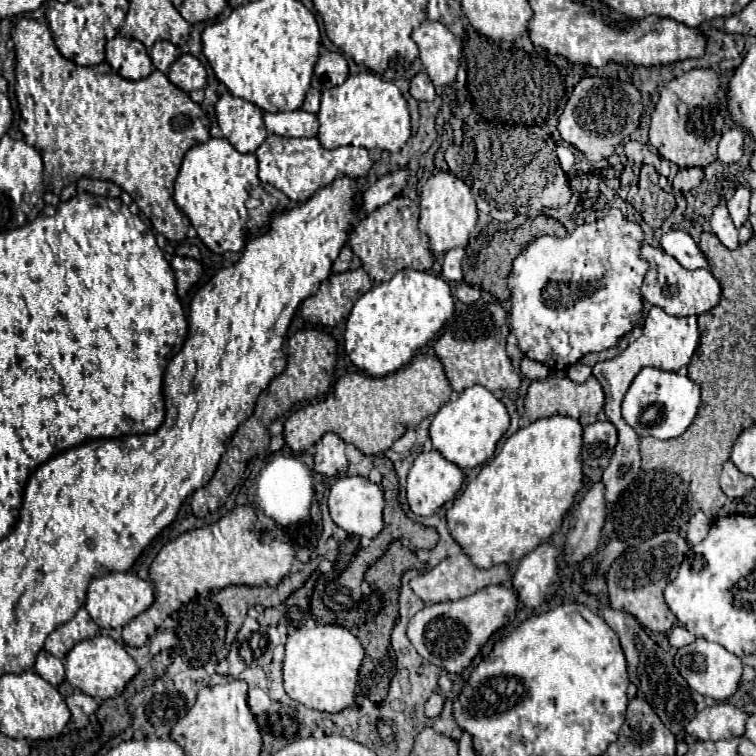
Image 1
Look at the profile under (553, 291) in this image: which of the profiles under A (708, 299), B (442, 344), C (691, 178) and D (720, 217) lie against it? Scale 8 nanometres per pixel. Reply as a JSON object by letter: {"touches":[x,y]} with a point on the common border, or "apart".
{"A":{"touches":[645,274]},"B":{"touches":[507,319]},"C":"apart","D":"apart"}

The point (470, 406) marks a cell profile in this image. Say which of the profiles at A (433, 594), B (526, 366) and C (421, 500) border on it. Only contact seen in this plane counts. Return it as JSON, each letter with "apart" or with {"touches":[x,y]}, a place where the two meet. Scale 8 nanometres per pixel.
{"A":"apart","B":"apart","C":{"touches":[449,460]}}

